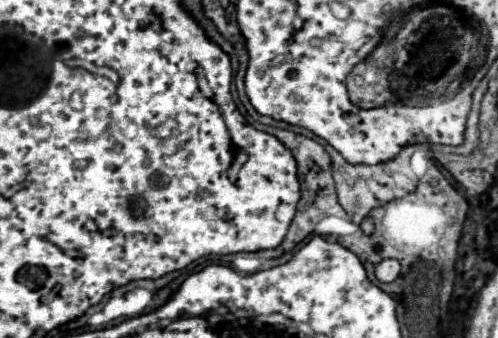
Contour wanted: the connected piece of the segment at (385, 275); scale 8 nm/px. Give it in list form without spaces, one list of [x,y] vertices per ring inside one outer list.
[[[382,260],[376,266],[376,278],[380,282],[394,282],[400,274],[400,262],[398,260]]]

